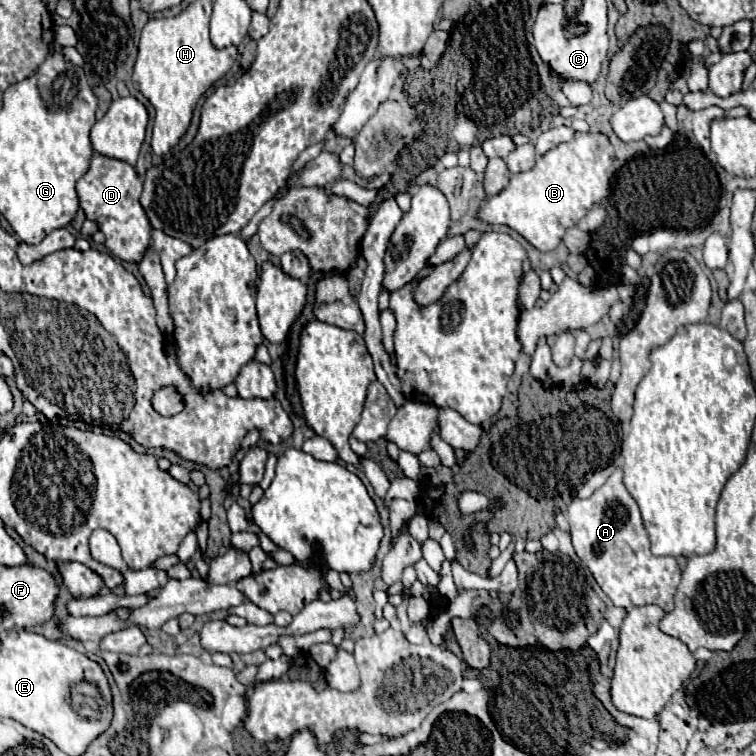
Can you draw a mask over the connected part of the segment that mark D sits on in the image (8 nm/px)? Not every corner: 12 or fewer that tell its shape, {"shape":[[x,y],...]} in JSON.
{"shape":[[97,153],[77,183],[105,247],[139,263],[151,223],[129,163]]}

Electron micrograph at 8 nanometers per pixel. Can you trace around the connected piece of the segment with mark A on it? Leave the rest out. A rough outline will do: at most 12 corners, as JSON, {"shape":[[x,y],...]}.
{"shape":[[617,469],[573,499],[579,559],[613,605],[673,609],[675,559],[649,551]]}

